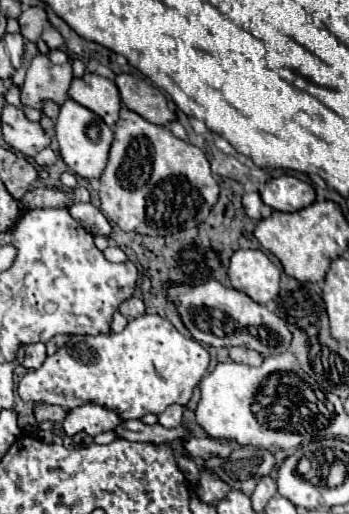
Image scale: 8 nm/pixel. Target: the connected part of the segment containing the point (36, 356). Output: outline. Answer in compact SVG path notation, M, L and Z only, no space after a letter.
M42 342L30 344L26 346L26 356L22 360L22 366L28 370L36 370L42 366L42 362L46 360L46 346Z

